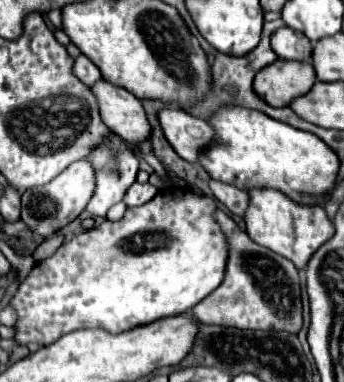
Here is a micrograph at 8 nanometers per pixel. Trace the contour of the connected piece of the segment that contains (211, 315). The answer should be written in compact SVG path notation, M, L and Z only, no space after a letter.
M222 210L216 220L230 244L230 258L224 284L192 308L192 316L202 324L220 324L238 330L284 330L298 334L302 328L302 298L300 276L290 260L276 252L258 246L236 222Z

